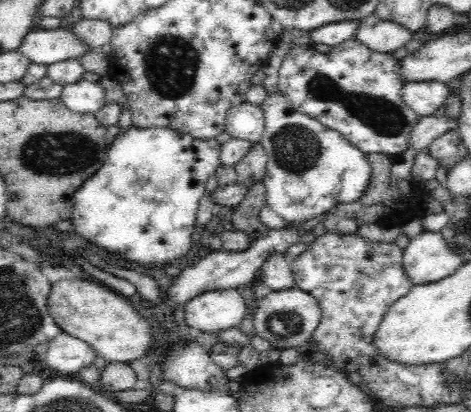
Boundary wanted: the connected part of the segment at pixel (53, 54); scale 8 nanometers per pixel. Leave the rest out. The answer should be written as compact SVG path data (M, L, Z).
M40 29L28 32L16 49L28 57L31 63L49 64L78 58L88 52L88 47L76 41L74 33L65 29Z

